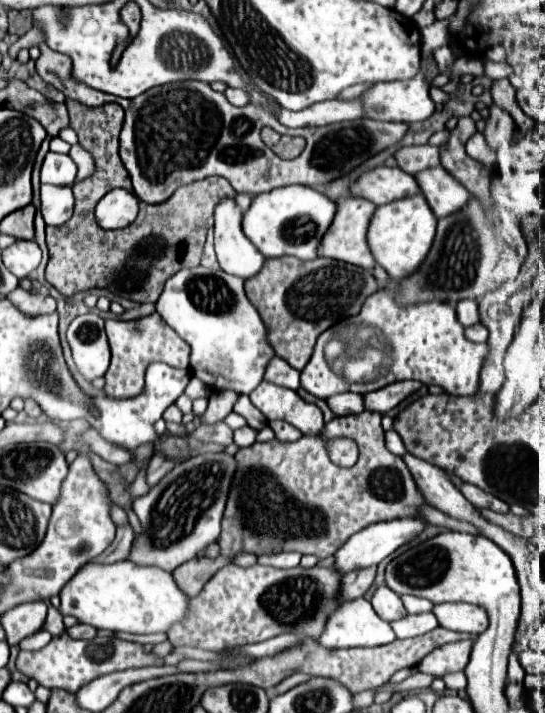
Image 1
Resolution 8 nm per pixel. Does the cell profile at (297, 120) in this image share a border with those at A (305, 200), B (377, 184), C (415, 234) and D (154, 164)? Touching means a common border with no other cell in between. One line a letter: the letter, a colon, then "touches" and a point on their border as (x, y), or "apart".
A: apart
B: apart
C: apart
D: touches (314, 125)

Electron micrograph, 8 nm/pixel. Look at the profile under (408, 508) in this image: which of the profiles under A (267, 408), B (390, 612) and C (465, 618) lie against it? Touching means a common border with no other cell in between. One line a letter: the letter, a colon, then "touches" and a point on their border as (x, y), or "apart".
A: touches (315, 434)
B: apart
C: apart

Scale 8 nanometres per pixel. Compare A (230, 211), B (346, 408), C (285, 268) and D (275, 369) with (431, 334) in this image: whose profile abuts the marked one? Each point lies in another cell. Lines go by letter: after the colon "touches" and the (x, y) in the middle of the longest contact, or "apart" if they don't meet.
A: apart
B: touches (345, 391)
C: touches (336, 323)
D: touches (299, 379)

